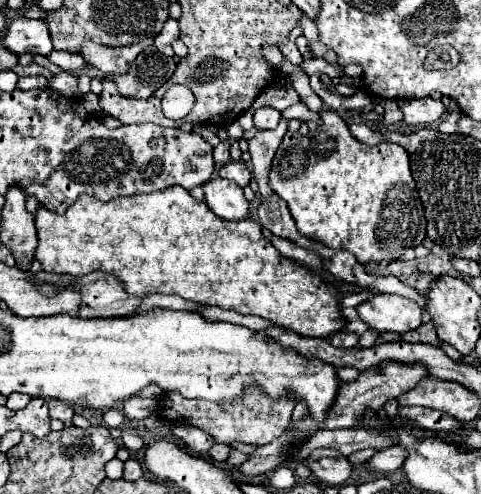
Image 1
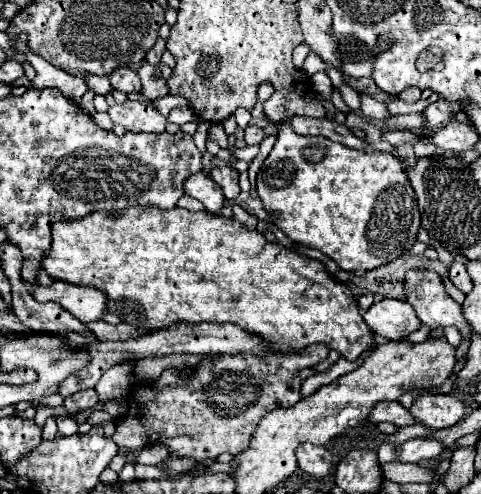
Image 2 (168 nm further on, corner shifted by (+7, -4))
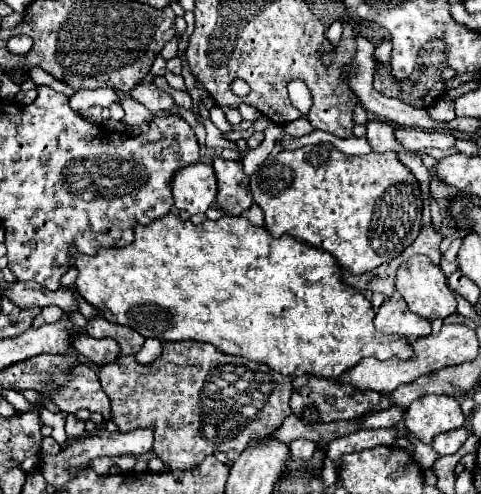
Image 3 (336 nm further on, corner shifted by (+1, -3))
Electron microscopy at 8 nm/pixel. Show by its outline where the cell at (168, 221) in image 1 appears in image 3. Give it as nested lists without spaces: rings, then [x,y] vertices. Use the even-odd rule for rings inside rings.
[[[168,213],[150,223],[150,227],[138,227],[134,243],[124,249],[98,251],[94,257],[76,253],[74,265],[78,269],[78,293],[94,305],[106,321],[128,325],[144,337],[210,343],[226,355],[240,355],[264,363],[290,377],[316,375],[338,379],[362,357],[414,359],[410,341],[404,335],[384,335],[376,331],[372,303],[340,279],[340,267],[328,251],[304,245],[290,235],[276,239],[264,227],[252,225],[242,215],[224,215],[218,221],[206,219],[192,223]]]

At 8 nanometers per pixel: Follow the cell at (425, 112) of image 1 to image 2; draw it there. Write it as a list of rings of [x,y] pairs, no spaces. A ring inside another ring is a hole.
[[[438,100],[438,102],[430,104],[424,110],[424,128],[428,128],[428,130],[440,128],[442,124],[446,124],[452,118],[452,110],[454,110],[454,104],[448,100]]]

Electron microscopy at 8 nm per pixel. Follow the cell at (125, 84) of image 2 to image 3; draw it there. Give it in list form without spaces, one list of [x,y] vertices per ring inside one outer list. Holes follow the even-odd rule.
[[[148,81],[134,87],[134,91],[130,91],[130,95],[134,101],[142,103],[150,111],[164,111],[174,105],[174,99],[170,99],[170,95],[166,91],[158,89],[154,83],[148,83]]]

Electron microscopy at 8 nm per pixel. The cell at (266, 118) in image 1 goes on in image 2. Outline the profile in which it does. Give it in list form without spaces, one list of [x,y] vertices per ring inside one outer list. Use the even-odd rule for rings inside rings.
[[[248,126],[244,140],[246,144],[260,144],[264,140],[264,130],[260,126]]]

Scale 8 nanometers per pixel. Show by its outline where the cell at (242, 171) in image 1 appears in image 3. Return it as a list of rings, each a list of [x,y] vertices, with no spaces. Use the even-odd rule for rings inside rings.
[[[216,157],[212,161],[212,169],[214,169],[216,179],[218,179],[216,205],[224,213],[242,215],[252,205],[248,177],[242,169],[242,163]]]

